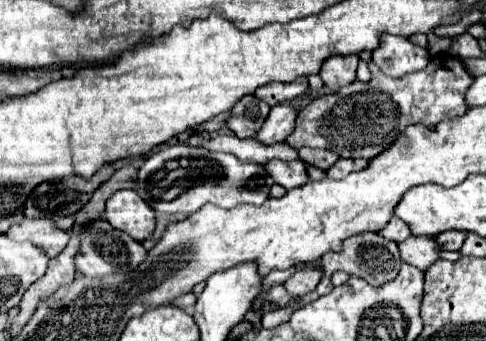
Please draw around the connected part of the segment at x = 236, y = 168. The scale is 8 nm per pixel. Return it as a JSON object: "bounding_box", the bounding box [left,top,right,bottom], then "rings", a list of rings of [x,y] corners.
{"bounding_box":[135,143,269,215],"rings":[[[177,143],[177,145],[165,145],[149,155],[145,165],[139,169],[139,185],[135,187],[135,191],[155,211],[163,211],[163,213],[181,211],[181,213],[189,215],[193,211],[199,211],[207,203],[213,203],[213,205],[225,207],[225,209],[231,209],[235,205],[245,205],[245,203],[261,205],[267,199],[267,179],[269,179],[269,175],[263,169],[263,165],[259,165],[259,163],[245,163],[229,153],[213,153],[203,147],[191,147],[191,145]]]}

